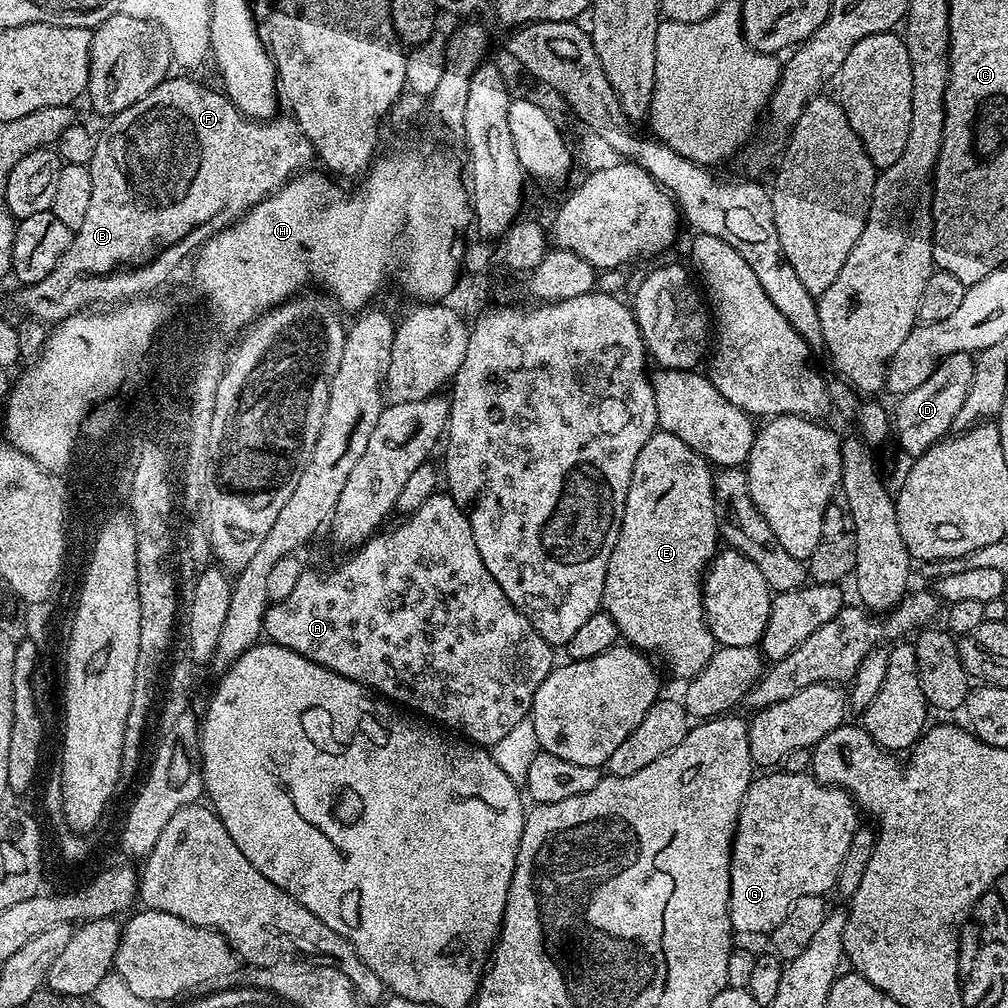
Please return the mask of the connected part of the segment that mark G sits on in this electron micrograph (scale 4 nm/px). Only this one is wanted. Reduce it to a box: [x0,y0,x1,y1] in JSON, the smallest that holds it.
[728,771,858,934]

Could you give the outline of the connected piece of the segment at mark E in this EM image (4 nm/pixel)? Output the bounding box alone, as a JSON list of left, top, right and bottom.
[603,430,722,682]

